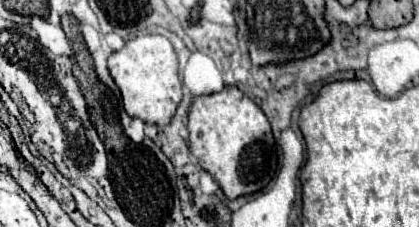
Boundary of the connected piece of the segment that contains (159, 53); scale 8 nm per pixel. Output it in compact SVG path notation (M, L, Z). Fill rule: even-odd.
M143 35L127 41L123 49L109 57L109 71L121 89L123 107L131 117L139 117L145 123L167 125L181 103L181 79L177 53L171 41L163 35Z

